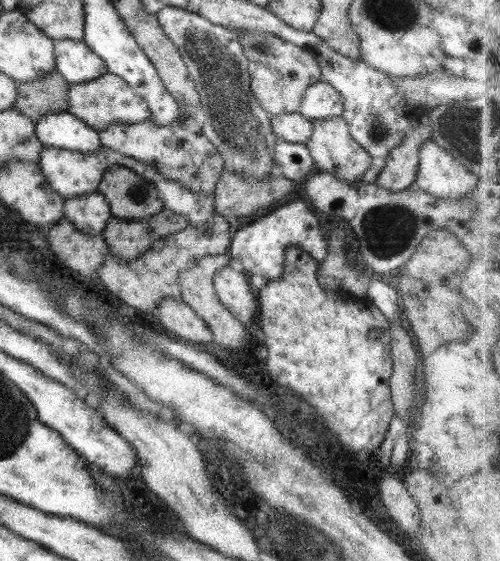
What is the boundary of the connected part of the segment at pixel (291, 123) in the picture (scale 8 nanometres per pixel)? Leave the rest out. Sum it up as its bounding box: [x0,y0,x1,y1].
[270,113,312,144]

